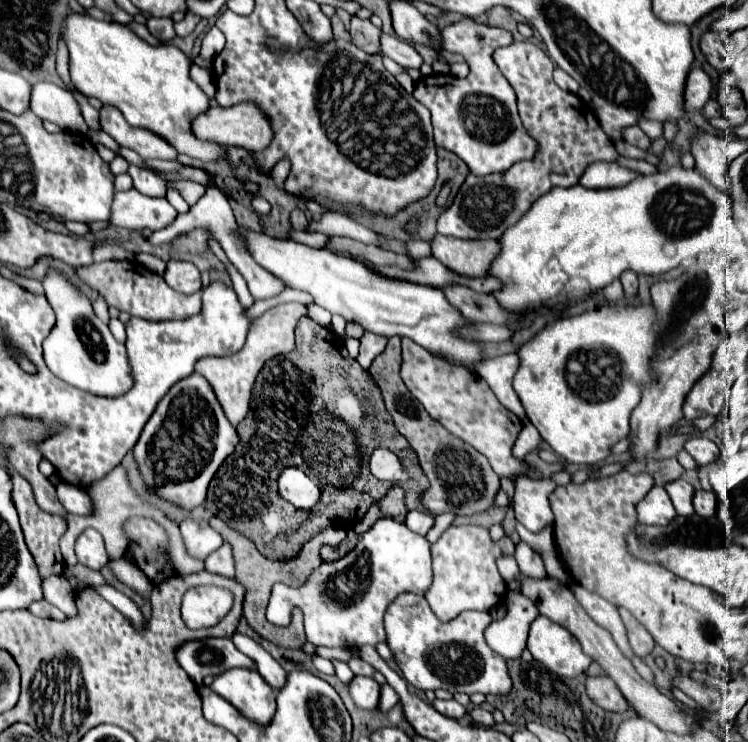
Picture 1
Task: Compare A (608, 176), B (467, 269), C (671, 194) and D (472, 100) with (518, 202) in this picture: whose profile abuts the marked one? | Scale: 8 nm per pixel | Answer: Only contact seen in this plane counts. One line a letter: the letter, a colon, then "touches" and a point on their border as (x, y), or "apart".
A: touches (592, 163)
B: touches (466, 238)
C: touches (534, 203)
D: touches (518, 114)

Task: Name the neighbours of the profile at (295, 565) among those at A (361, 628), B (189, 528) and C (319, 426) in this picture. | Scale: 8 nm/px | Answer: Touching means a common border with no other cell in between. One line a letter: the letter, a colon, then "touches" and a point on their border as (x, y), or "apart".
A: touches (290, 586)
B: touches (216, 531)
C: touches (259, 550)

